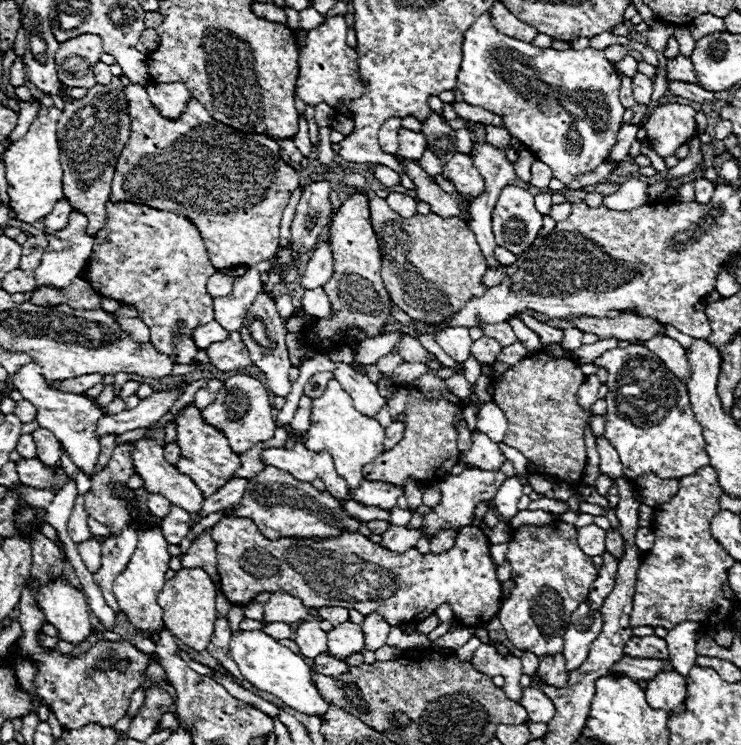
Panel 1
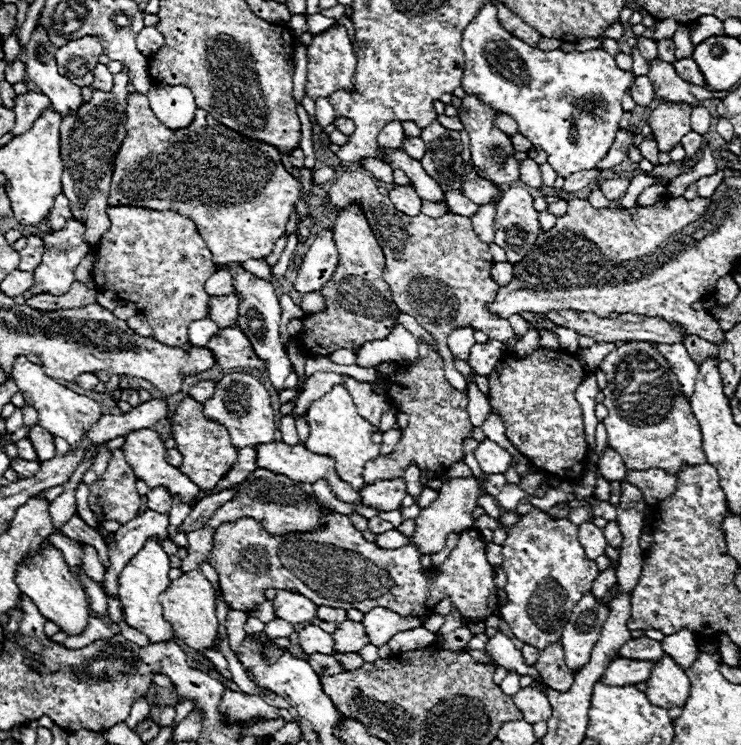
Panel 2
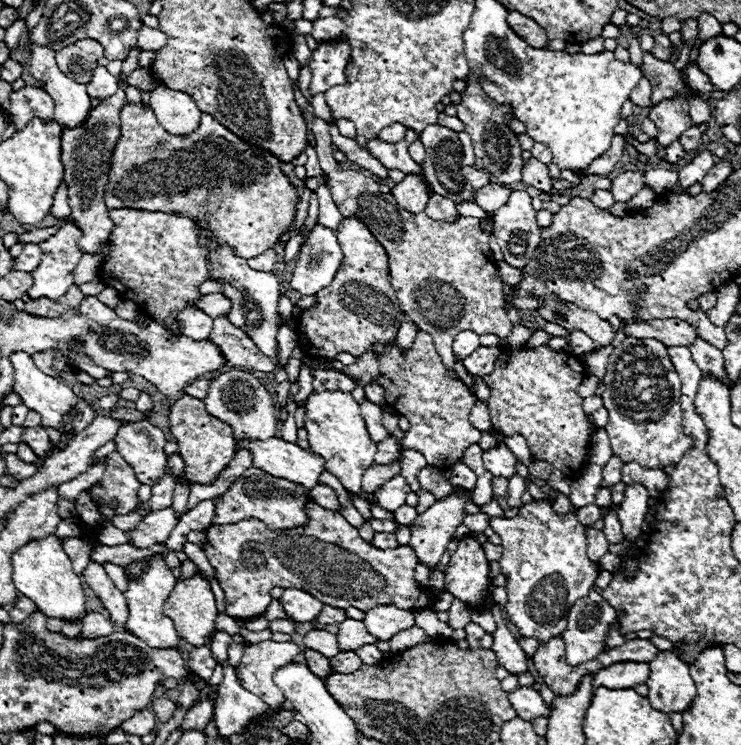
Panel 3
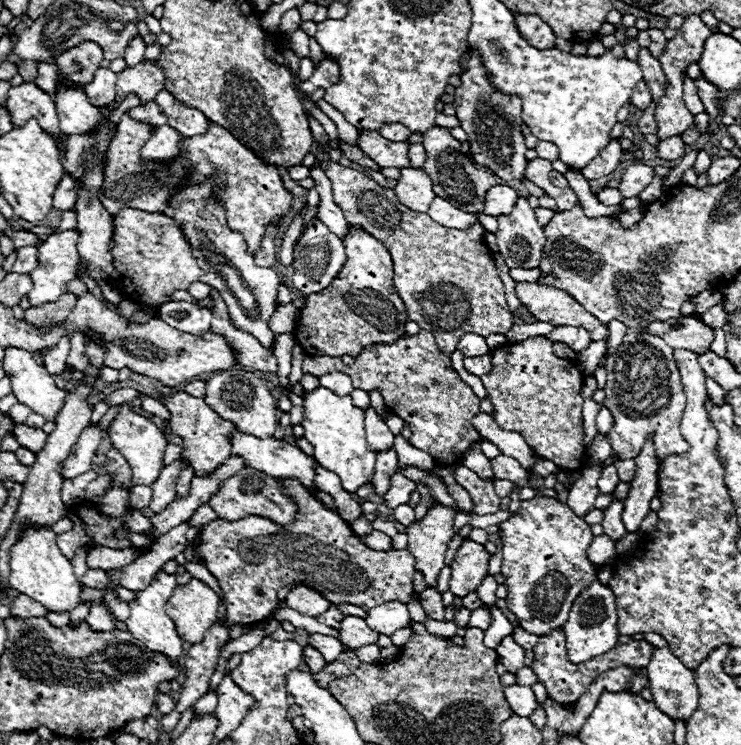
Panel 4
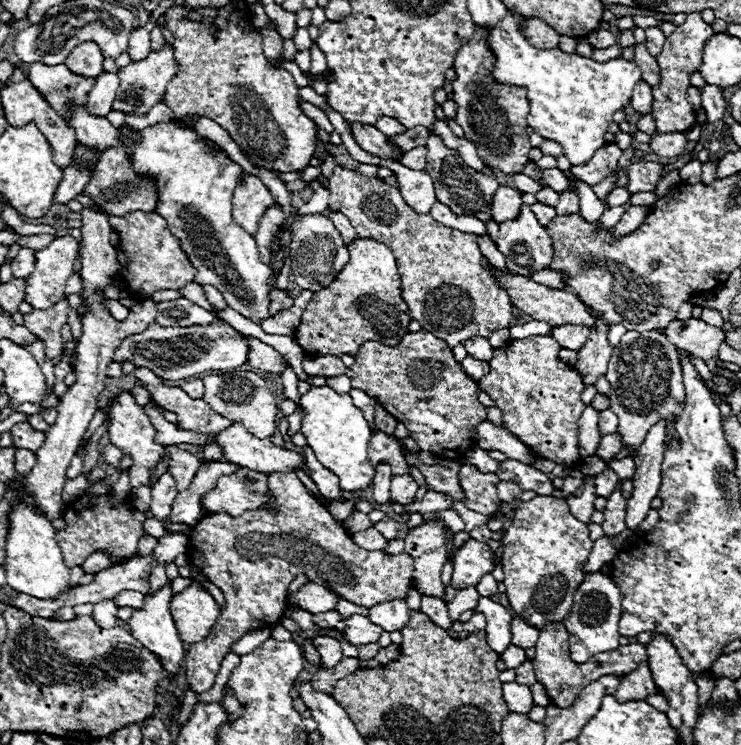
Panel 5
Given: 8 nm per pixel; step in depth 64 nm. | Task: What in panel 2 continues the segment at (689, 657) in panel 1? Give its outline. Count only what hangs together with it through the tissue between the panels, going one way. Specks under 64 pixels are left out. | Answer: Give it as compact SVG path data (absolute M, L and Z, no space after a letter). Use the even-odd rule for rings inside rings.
M686 628L674 632L674 636L666 636L662 640L662 648L666 654L670 654L670 658L674 658L674 662L678 662L678 666L682 666L682 670L688 670L694 658L698 658L700 654L696 648L694 632Z

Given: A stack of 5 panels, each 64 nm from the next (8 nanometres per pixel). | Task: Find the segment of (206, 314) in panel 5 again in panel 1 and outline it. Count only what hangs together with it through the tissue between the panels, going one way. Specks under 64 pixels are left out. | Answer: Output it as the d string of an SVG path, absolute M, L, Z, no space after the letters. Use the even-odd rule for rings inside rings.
M212 320L212 322L204 324L204 326L198 326L194 330L194 342L196 342L198 348L206 348L206 346L210 346L214 342L222 342L228 336L230 336L230 332L224 326L220 326L216 320Z

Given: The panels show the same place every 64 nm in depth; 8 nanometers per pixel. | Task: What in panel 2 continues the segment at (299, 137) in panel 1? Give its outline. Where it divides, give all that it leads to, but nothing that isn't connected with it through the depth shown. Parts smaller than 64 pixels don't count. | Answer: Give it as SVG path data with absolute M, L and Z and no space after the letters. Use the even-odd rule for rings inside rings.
M297 105L296 108L298 116L300 116L300 124L302 124L302 138L300 138L300 150L304 152L304 166L306 168L314 168L316 162L316 154L314 154L314 142L312 142L312 130L310 130L310 120L306 110L302 105Z

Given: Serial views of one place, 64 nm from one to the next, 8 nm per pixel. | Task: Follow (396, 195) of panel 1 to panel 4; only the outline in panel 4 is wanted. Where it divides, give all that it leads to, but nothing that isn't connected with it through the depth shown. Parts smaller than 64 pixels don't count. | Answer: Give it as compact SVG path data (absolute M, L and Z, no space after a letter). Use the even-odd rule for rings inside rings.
M402 168L400 172L402 172L402 176L398 180L398 186L394 188L400 202L414 212L426 212L430 202L434 200L434 190L432 190L430 178L426 176L424 170Z

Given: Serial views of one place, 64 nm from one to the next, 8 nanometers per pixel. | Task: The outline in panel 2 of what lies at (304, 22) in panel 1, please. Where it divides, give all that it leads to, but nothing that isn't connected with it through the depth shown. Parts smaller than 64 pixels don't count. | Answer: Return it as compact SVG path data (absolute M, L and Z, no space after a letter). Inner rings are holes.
M315 13L314 15L306 15L306 24L308 24L308 32L312 34L318 34L318 32L323 32L332 26L336 21L327 18L320 13Z

